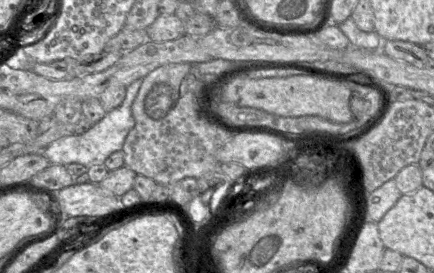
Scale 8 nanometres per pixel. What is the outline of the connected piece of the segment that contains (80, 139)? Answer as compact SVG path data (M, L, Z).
M142 79L130 83L126 87L123 102L117 108L107 112L104 118L94 124L88 131L82 134L64 136L52 142L41 153L49 160L50 164L66 166L70 163L79 163L87 168L103 164L113 152L122 150L125 138L134 126L131 106L141 85Z

